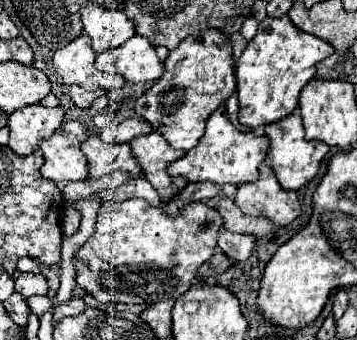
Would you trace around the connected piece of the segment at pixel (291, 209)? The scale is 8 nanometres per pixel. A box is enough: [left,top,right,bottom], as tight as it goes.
[233,163,301,227]

